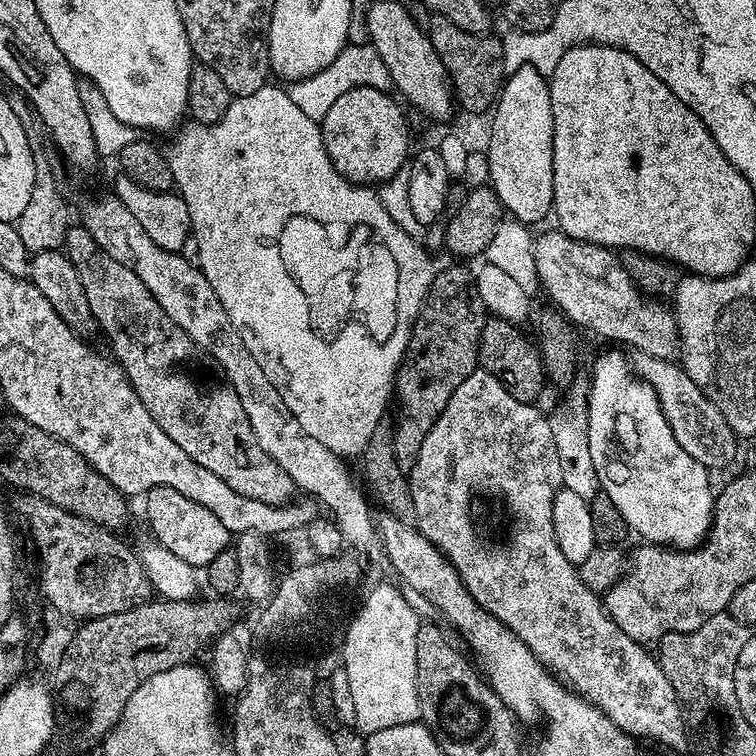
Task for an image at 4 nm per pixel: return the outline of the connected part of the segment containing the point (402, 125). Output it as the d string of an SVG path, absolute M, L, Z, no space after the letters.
M355 88L326 110L326 118L319 121L322 142L330 162L352 184L379 186L391 176L401 175L400 167L408 156L408 124L404 112L387 92L373 88Z

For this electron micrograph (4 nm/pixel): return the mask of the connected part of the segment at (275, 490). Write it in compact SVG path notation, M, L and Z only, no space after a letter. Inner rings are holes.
M82 226L69 227L65 234L62 251L70 258L70 262L74 262L74 270L78 270L78 279L86 290L86 302L90 302L90 310L99 331L101 333L104 331L108 335L108 340L112 343L111 355L120 365L121 370L128 375L128 381L134 394L138 394L138 398L142 398L142 406L146 406L146 410L150 410L150 418L154 418L154 422L158 422L158 426L162 426L162 430L166 430L166 434L170 438L174 438L174 442L178 442L178 446L182 446L182 450L186 450L186 454L190 454L190 458L194 458L194 462L198 462L198 466L206 466L206 470L210 470L210 474L218 474L218 478L222 478L222 482L226 482L226 486L230 486L230 490L234 490L234 494L242 494L242 498L254 498L254 502L266 502L270 506L289 503L298 492L294 478L290 478L290 474L286 474L286 470L282 470L282 466L278 466L278 462L274 462L274 458L270 458L270 454L266 454L266 450L262 450L262 446L258 446L258 438L254 438L254 430L250 430L250 418L246 418L246 410L242 410L242 402L238 402L238 394L228 385L228 381L224 379L224 373L214 362L214 358L210 358L210 354L203 352L194 342L194 338L190 338L190 334L186 334L186 330L182 330L182 326L178 326L178 322L174 322L174 318L170 318L170 314L166 314L166 310L162 310L162 306L158 306L154 294L150 294L150 290L146 290L142 278L138 278L138 274L134 274L134 270L130 270L130 266L122 266L122 262L110 258L110 254L106 254L106 250L102 250L102 246L98 246L98 242L94 242L94 238L90 238L90 234Z

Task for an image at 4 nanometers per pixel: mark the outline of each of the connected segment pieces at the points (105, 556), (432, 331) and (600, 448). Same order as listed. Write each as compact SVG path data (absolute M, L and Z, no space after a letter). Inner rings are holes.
M20 494L17 495L17 500L12 504L11 515L17 516L20 519L20 524L29 532L27 534L30 537L31 542L38 545L38 548L42 550L42 556L44 556L44 592L48 594L49 600L52 600L58 608L66 610L66 612L72 612L72 614L104 614L104 612L117 612L117 610L130 610L134 609L136 606L148 603L148 601L153 597L152 584L149 582L149 578L145 573L144 567L142 567L139 555L120 539L116 538L117 533L115 531L109 530L107 528L102 528L97 524L92 524L88 520L84 520L81 517L76 517L72 513L68 513L64 509L60 509L56 505L52 505L48 501L44 501L37 496Z
M448 268L445 272L437 271L433 275L432 284L428 287L428 297L424 299L424 305L421 306L416 320L412 323L412 333L408 339L408 349L404 352L400 369L396 371L396 383L394 385L394 400L395 403L400 403L400 409L396 412L396 420L394 419L392 445L394 446L394 458L398 458L398 466L405 474L411 472L414 462L418 462L418 450L422 450L422 442L426 442L426 434L434 426L434 422L438 422L442 410L446 410L446 402L450 402L454 390L458 390L458 386L462 386L462 382L466 382L466 378L470 378L470 374L477 371L480 363L480 339L482 338L482 326L485 319L486 309L476 289L476 282L471 271L467 272L464 268Z
M608 352L596 360L590 370L591 388L588 391L588 418L590 455L597 470L603 495L618 506L629 529L656 546L671 546L676 550L696 547L707 537L712 526L714 488L708 481L709 469L702 467L674 438L674 430L662 414L662 406L654 390L634 374L633 365L620 353Z

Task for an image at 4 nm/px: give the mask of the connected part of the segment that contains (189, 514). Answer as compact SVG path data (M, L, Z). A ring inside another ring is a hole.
M158 486L145 492L142 497L144 516L148 519L148 528L152 531L151 539L161 544L170 554L178 554L182 562L197 570L207 569L218 554L230 547L230 533L222 522L206 506L198 506L198 502L190 502L186 494L178 494L178 490L170 490L170 486Z

